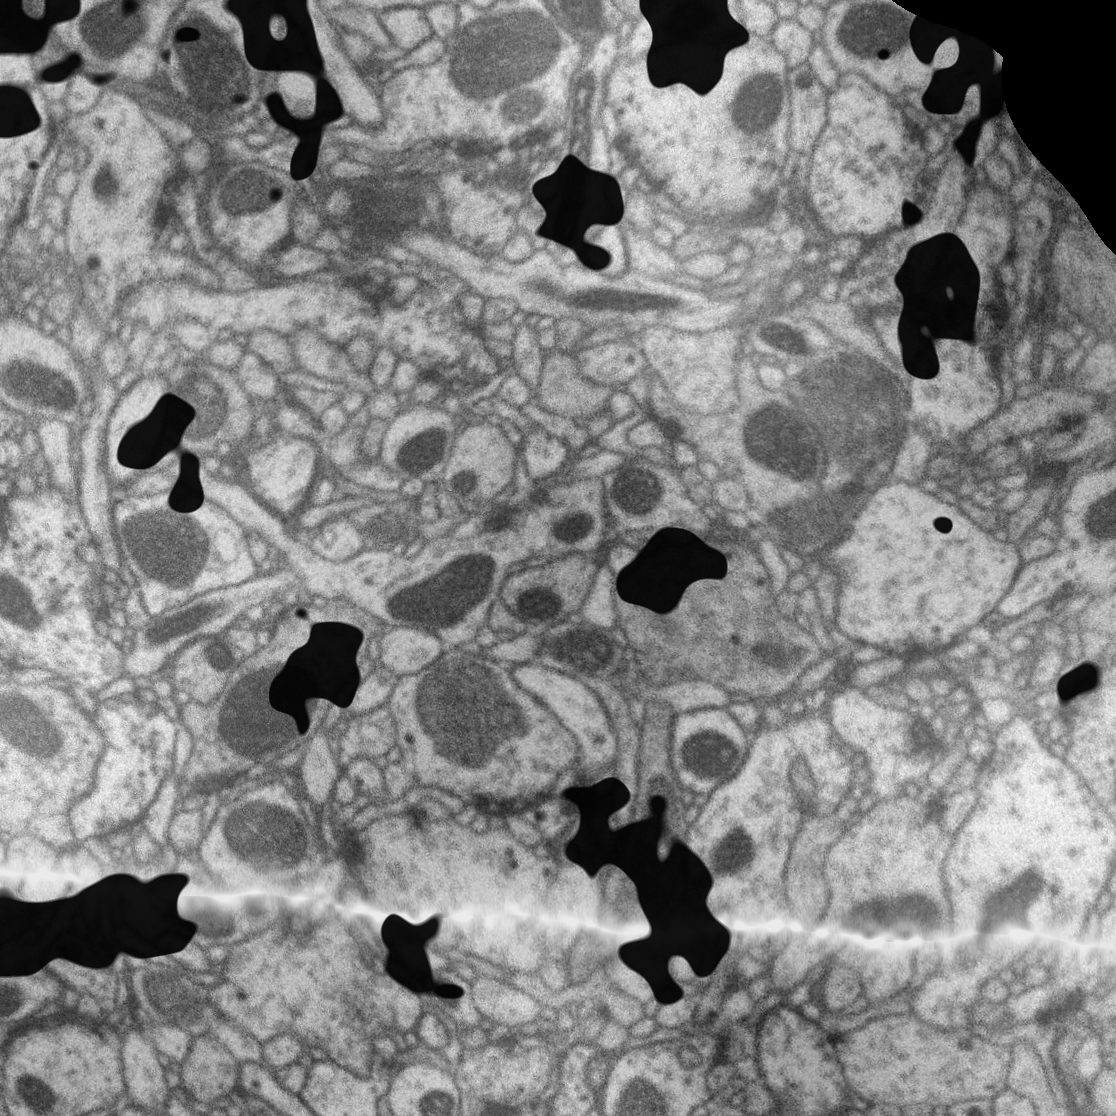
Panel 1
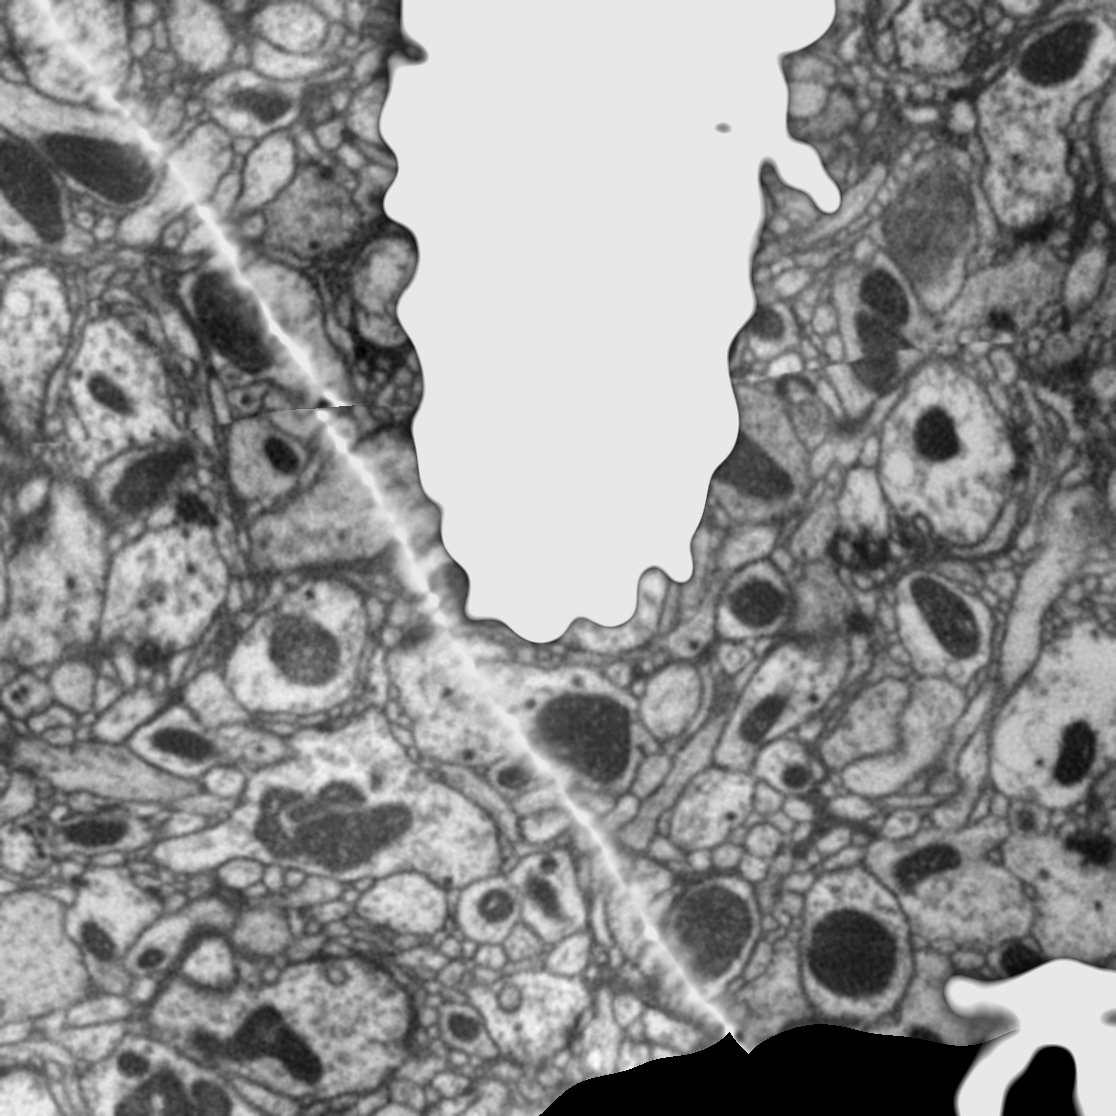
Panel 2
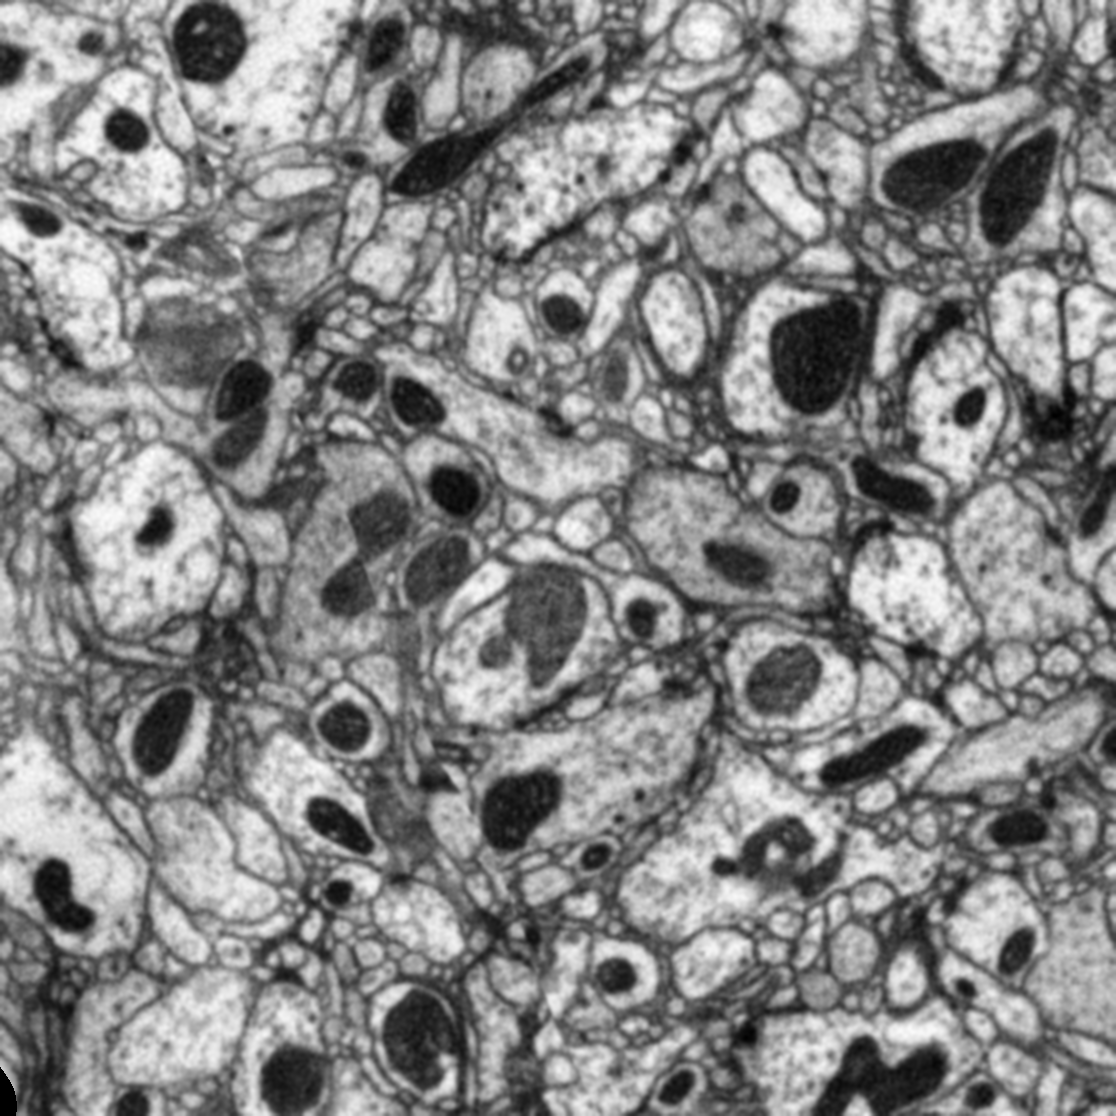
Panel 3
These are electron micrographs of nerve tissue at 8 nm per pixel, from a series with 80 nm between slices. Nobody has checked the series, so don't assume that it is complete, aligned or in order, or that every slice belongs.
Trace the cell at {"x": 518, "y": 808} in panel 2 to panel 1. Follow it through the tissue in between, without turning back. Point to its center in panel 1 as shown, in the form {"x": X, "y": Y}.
{"x": 505, "y": 1007}

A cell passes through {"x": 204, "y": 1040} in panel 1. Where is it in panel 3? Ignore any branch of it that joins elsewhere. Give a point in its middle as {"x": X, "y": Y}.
{"x": 853, "y": 953}

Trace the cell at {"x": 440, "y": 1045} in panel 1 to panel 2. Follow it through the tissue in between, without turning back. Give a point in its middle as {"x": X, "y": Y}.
{"x": 543, "y": 827}

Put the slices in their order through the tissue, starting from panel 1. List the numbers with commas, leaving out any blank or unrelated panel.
1, 3, 2

